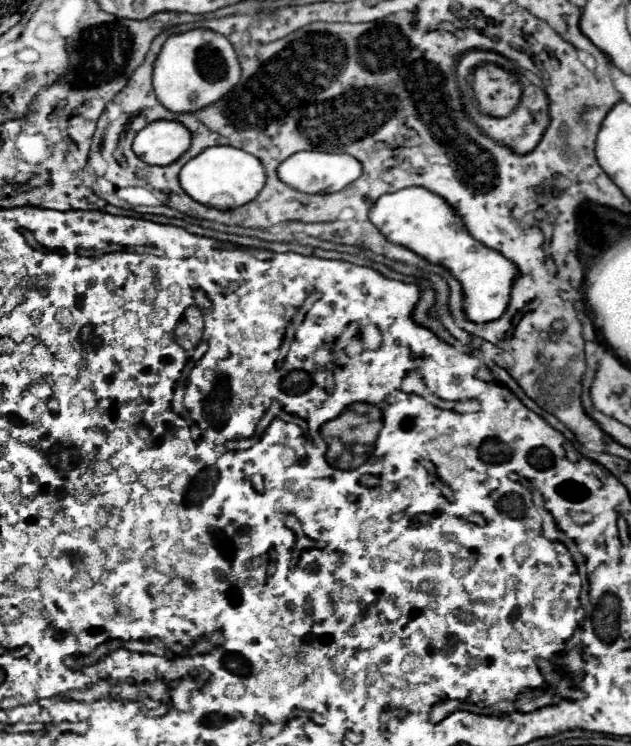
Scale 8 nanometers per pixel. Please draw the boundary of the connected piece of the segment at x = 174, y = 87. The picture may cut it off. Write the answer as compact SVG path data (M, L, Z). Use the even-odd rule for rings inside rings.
M194 28L166 38L154 62L152 84L156 98L172 112L194 112L214 104L228 94L240 80L240 64L232 44L218 32Z

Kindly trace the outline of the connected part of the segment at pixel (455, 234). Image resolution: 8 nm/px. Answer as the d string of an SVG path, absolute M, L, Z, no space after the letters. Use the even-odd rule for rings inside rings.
M420 186L402 188L398 192L380 196L370 208L368 218L392 244L404 246L424 260L452 272L452 276L462 284L466 320L480 324L496 320L504 314L514 278L518 274L516 266L500 252L474 240L466 232L462 218L446 204L446 200Z

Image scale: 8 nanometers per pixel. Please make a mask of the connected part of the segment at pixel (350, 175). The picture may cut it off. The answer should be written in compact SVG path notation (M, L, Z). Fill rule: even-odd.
M296 152L290 158L286 158L278 166L278 178L288 184L294 190L306 192L306 194L320 194L320 192L338 192L358 180L362 176L362 164L350 154L330 154L330 152Z

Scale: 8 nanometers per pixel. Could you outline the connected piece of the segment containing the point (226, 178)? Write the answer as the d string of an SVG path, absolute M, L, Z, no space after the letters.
M212 146L184 164L180 172L180 184L184 192L196 202L218 210L232 210L258 196L258 192L266 184L266 172L262 168L262 162L256 156L240 148Z

